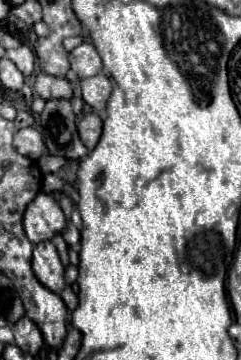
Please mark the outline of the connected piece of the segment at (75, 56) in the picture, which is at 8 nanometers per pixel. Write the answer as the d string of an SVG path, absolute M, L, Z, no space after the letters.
M91 43L77 45L69 55L69 63L71 63L71 69L79 75L79 79L93 77L93 75L101 73L101 69L103 69L101 57Z

